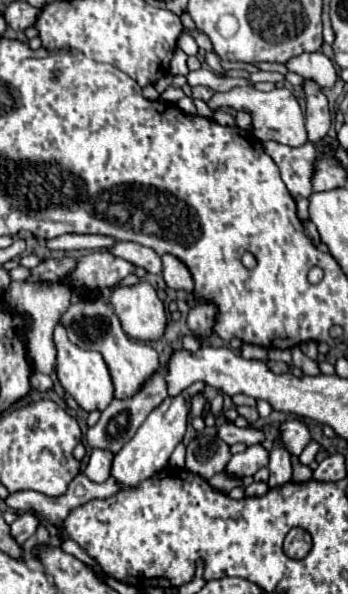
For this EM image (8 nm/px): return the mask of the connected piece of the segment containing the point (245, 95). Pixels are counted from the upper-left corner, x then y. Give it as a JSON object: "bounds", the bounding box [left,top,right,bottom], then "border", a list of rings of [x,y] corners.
{"bounds":[208,87,308,147],"border":[[[236,87],[228,93],[214,93],[208,105],[216,111],[222,107],[234,107],[236,111],[248,111],[252,115],[252,125],[254,125],[254,135],[266,143],[266,141],[278,141],[290,147],[304,145],[308,141],[306,127],[304,127],[304,115],[294,99],[294,95],[288,89],[272,89],[268,93],[258,91],[254,87]]]}

